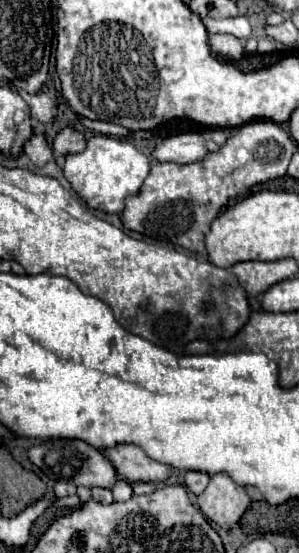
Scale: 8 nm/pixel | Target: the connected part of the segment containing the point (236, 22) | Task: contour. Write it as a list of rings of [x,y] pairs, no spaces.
[[[204,17],[202,19],[208,33],[230,33],[238,39],[248,39],[250,37],[250,23],[246,17],[232,17],[232,19],[212,19],[212,17]]]

